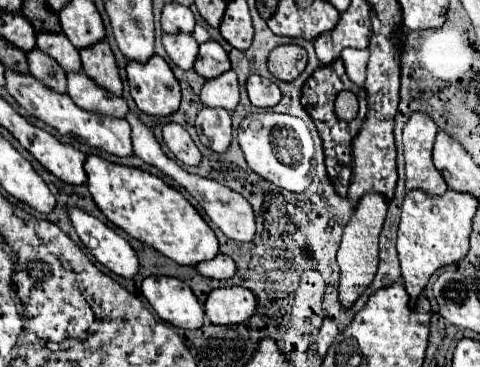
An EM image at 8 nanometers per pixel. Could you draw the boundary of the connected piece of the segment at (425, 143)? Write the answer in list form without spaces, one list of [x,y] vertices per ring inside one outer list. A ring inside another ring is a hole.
[[[412,114],[404,126],[404,158],[406,158],[406,192],[422,190],[430,196],[442,196],[448,188],[440,172],[432,166],[432,146],[436,124],[426,114]]]

